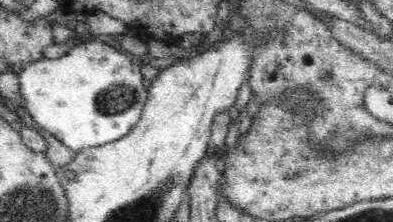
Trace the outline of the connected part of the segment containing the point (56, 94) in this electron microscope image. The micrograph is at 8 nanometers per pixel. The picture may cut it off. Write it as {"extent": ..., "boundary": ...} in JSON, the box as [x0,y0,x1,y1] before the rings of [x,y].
{"extent":[18,38,149,153],"boundary":[[[99,38],[70,45],[63,57],[30,63],[18,78],[25,105],[21,110],[23,115],[31,117],[35,124],[74,153],[81,152],[83,148],[115,142],[126,136],[138,124],[149,96],[148,88],[143,86],[142,64],[114,43]]]}

